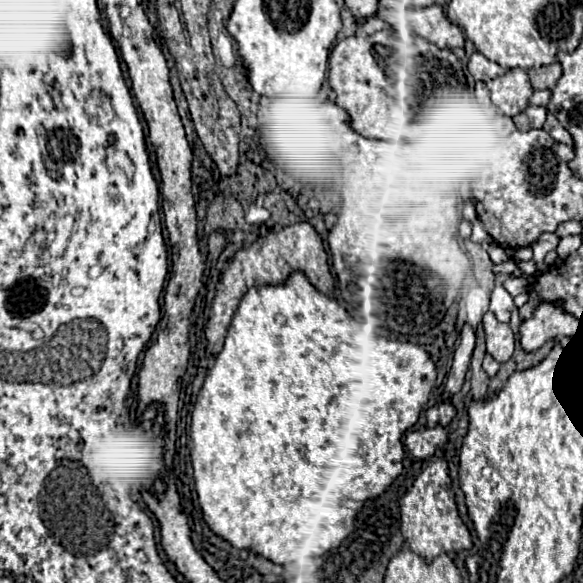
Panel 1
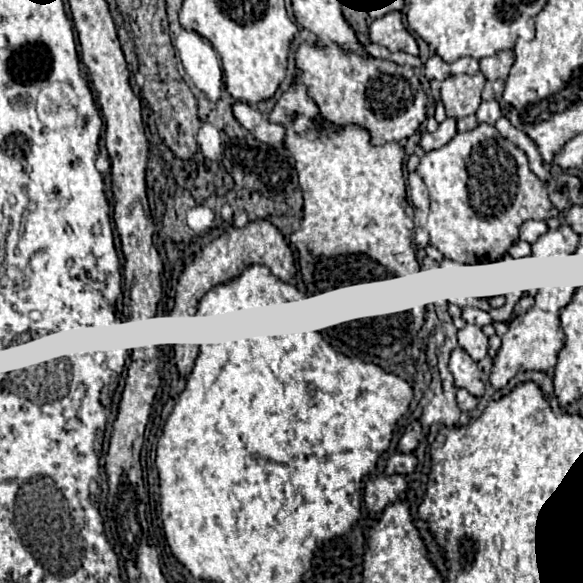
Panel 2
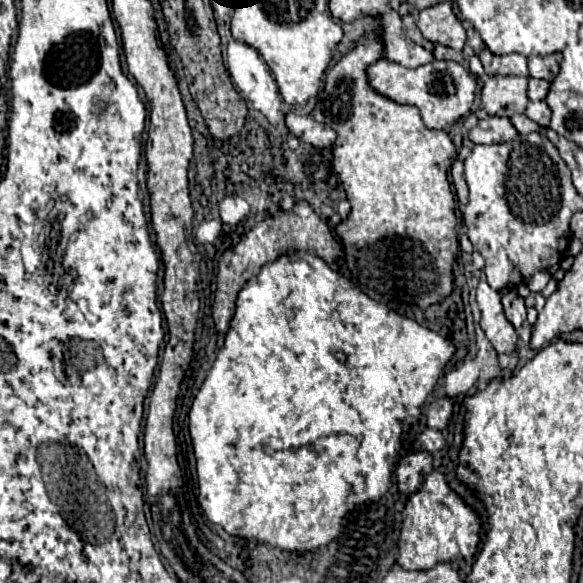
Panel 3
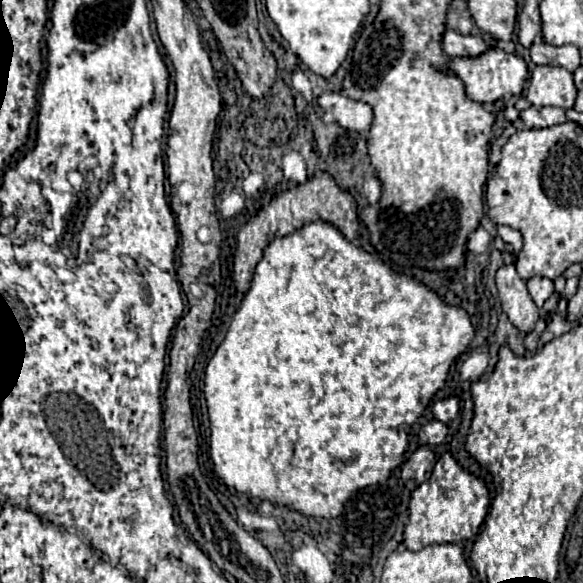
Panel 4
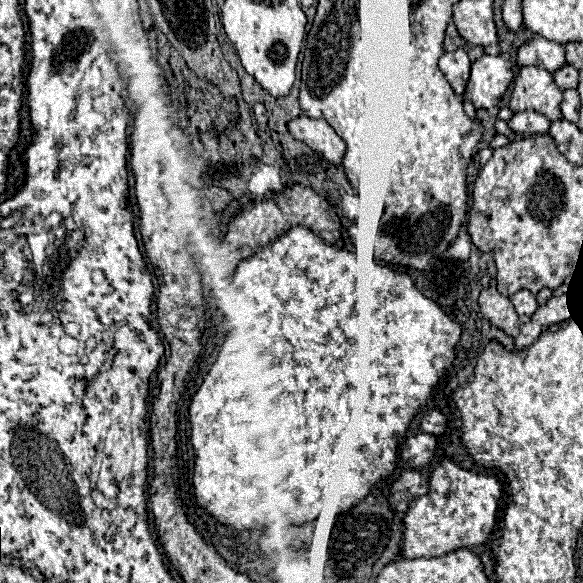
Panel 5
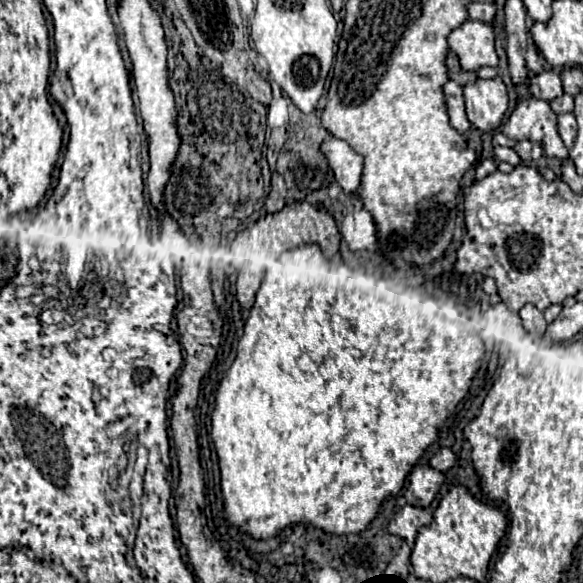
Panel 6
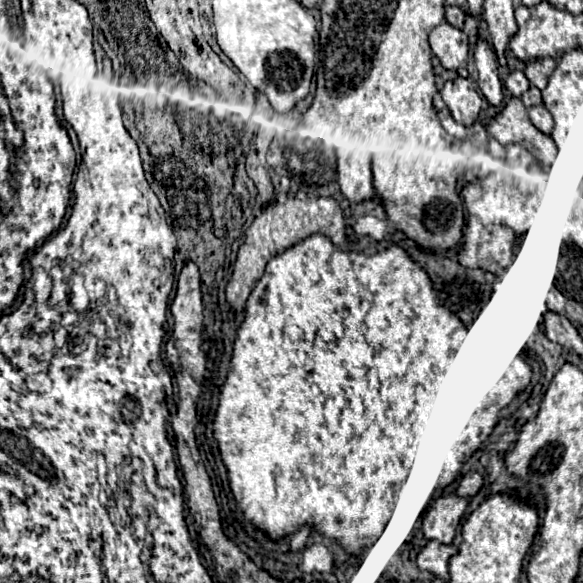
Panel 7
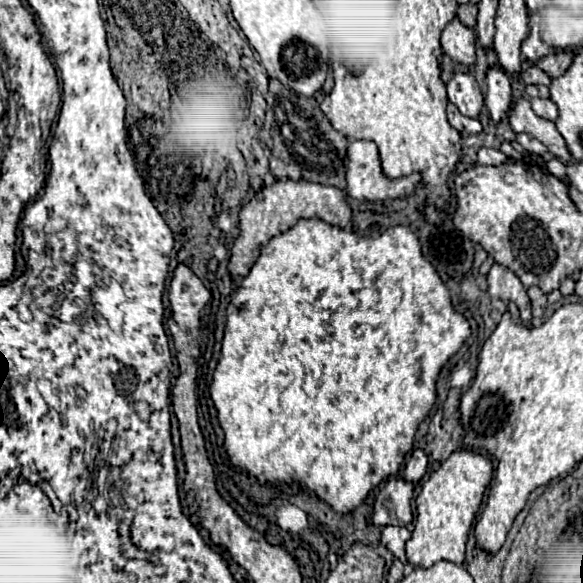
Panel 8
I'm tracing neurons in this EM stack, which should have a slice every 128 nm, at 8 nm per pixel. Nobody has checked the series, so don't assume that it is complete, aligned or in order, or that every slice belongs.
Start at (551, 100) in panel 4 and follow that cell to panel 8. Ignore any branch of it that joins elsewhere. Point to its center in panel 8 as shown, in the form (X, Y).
(525, 120)

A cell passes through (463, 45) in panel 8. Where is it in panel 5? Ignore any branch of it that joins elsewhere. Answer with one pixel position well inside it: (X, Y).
(474, 16)

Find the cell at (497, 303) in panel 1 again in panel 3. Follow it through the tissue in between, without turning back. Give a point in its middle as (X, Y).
(515, 307)

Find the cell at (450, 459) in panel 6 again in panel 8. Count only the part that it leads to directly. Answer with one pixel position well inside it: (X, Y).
(416, 471)

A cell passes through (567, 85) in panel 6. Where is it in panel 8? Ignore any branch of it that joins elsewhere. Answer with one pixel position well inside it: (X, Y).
(553, 65)

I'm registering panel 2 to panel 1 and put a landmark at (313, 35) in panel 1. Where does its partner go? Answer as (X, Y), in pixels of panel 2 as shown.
(266, 31)

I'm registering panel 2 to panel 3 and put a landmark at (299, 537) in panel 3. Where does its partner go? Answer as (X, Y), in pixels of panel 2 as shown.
(266, 572)

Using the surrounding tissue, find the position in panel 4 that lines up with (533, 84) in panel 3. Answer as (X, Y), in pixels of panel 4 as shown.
(579, 75)

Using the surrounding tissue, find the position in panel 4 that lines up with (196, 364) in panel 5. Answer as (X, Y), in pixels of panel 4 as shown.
(213, 325)

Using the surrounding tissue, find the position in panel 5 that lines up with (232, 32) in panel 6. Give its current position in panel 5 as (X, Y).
(204, 18)

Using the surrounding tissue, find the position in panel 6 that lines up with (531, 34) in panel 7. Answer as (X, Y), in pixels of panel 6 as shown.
(574, 42)

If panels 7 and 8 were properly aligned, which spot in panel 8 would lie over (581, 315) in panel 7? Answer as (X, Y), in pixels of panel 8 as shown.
(528, 274)

